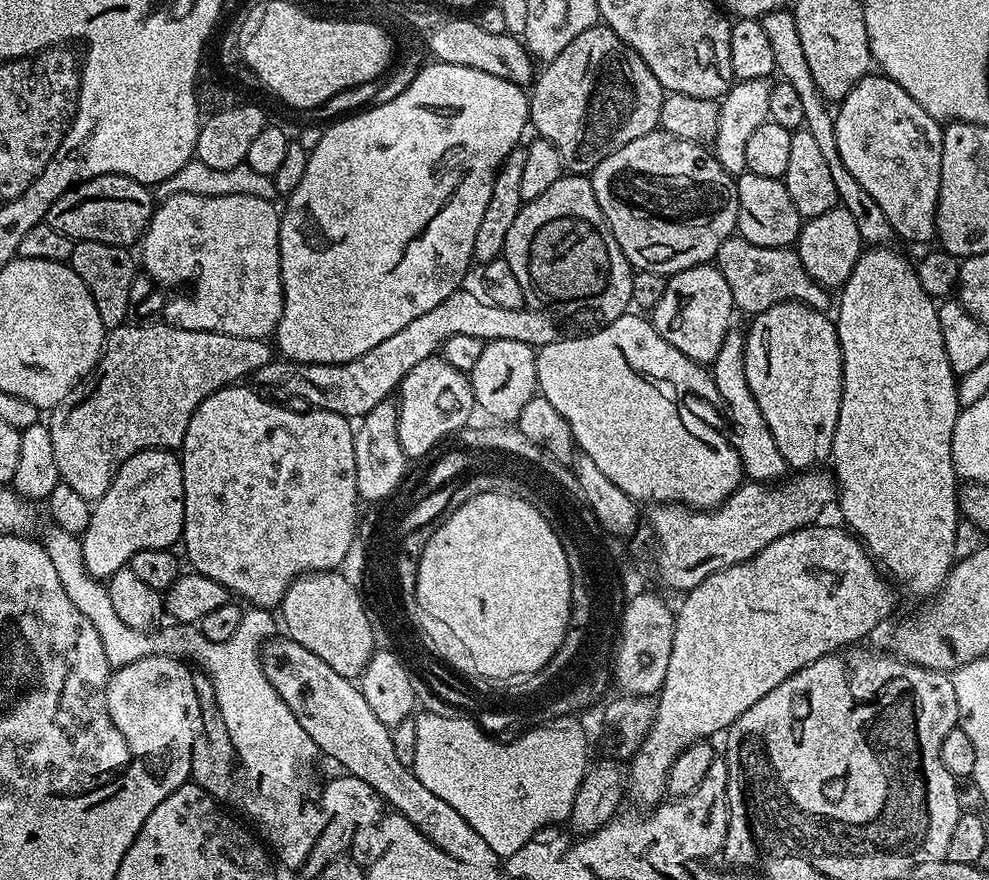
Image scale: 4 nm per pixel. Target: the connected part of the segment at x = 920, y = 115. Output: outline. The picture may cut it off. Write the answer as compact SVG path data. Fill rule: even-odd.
M867 74L846 94L834 112L838 154L862 190L882 206L888 225L897 237L904 240L932 240L936 235L936 207L942 178L942 142L944 128L898 82L883 74Z

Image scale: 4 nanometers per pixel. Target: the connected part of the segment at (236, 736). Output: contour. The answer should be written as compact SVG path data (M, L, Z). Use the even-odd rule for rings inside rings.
M52 526L42 536L46 554L50 554L50 562L54 562L54 570L58 570L58 578L62 581L62 590L66 590L70 602L90 618L94 630L98 630L98 638L102 638L102 650L106 650L106 662L109 669L115 670L130 662L138 662L138 658L147 656L174 656L189 658L193 656L201 664L203 675L209 676L214 686L214 694L218 698L218 710L222 710L222 722L226 722L226 730L230 730L230 742L234 742L234 750L244 765L249 777L260 779L264 788L272 788L275 784L292 784L300 776L300 771L318 756L315 742L302 730L302 722L294 718L290 706L282 702L278 690L270 686L264 668L260 665L260 649L262 642L267 642L277 635L278 620L267 608L249 607L242 618L242 626L226 642L210 642L201 634L199 627L191 624L173 623L172 628L157 627L144 631L126 626L117 614L107 596L107 587L94 576L89 576L84 565L84 555L80 545L81 537L66 534L66 530Z

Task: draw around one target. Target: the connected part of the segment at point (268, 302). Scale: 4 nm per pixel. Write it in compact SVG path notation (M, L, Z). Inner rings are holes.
M194 193L174 194L167 196L166 199L155 205L148 228L142 237L144 249L141 250L139 259L142 261L143 271L151 276L157 285L184 284L187 280L193 280L196 283L192 288L192 296L176 296L165 306L163 319L167 323L182 330L234 334L238 338L254 338L255 340L263 340L275 333L284 309L284 291L282 290L282 274L280 273L280 212L278 208L275 208L276 206L273 201L238 193L230 193L224 197L206 197Z

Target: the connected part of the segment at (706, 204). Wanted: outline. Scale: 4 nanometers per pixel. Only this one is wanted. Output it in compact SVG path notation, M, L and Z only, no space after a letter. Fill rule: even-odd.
M657 130L646 134L642 138L634 138L634 142L626 142L622 150L614 150L610 158L603 160L601 164L590 173L592 189L598 198L598 206L622 250L622 254L636 270L654 270L658 274L669 277L675 272L686 270L695 264L709 263L715 257L716 251L726 242L728 236L736 232L736 219L738 218L738 190L733 176L716 161L715 155L705 145L686 142L682 138L674 138L670 133Z

